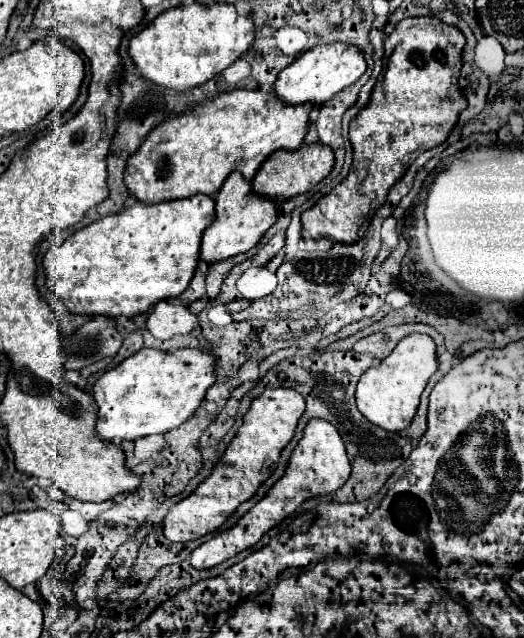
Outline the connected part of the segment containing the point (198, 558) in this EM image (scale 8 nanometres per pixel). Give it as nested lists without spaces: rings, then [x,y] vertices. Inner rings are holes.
[[[311,418],[311,422],[303,430],[303,438],[291,452],[291,458],[287,462],[283,478],[279,478],[269,488],[269,492],[235,526],[219,532],[211,540],[207,540],[199,548],[195,548],[191,554],[193,568],[205,570],[205,568],[217,566],[217,564],[233,558],[235,554],[255,546],[267,530],[271,530],[273,526],[277,526],[288,516],[293,515],[293,512],[300,507],[301,502],[305,502],[311,496],[317,496],[317,494],[335,492],[337,488],[341,488],[345,484],[349,474],[351,474],[351,464],[347,460],[345,444],[343,444],[337,428],[327,420]]]

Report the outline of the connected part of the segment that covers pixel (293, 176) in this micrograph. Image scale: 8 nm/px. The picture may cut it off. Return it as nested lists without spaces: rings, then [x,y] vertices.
[[[303,144],[301,148],[287,152],[287,150],[279,150],[273,152],[259,168],[259,172],[255,174],[255,178],[251,180],[251,190],[257,192],[259,196],[267,196],[275,202],[305,194],[307,190],[311,190],[315,184],[319,184],[333,168],[335,156],[333,150],[329,146],[323,144]]]

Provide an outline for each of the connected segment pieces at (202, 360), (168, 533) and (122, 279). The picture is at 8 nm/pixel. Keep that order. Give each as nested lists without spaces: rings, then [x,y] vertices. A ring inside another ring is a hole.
[[[149,348],[139,350],[95,382],[93,398],[99,406],[95,436],[119,442],[163,434],[181,426],[199,408],[207,388],[215,384],[213,370],[213,356],[203,350],[183,348],[171,354]]]
[[[265,388],[257,398],[253,398],[251,408],[243,416],[243,426],[237,436],[227,444],[221,458],[211,470],[211,476],[203,480],[187,498],[173,504],[169,514],[163,520],[163,534],[171,542],[189,542],[205,534],[195,534],[195,526],[201,526],[203,532],[215,530],[215,520],[203,520],[201,516],[215,514],[233,514],[237,506],[249,500],[263,480],[271,476],[275,462],[279,460],[281,450],[289,444],[295,434],[297,420],[305,412],[305,400],[293,388]]]
[[[205,194],[133,206],[77,230],[45,254],[47,286],[71,314],[133,318],[155,302],[179,296],[191,282],[203,230],[215,218],[215,200]]]

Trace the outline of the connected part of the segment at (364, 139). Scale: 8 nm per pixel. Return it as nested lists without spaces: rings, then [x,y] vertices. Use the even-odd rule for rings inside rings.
[[[435,16],[403,18],[385,38],[385,52],[389,52],[387,68],[375,84],[367,108],[361,108],[359,116],[355,116],[349,126],[349,140],[353,146],[351,170],[341,184],[337,184],[327,196],[323,196],[315,206],[301,214],[301,224],[313,240],[319,240],[319,236],[333,238],[343,244],[353,244],[355,240],[359,240],[359,236],[367,230],[371,216],[385,204],[389,188],[405,174],[407,162],[413,156],[437,144],[443,144],[449,138],[459,114],[467,108],[467,100],[459,86],[463,46],[465,36],[461,34],[461,30],[457,26],[443,24]]]

